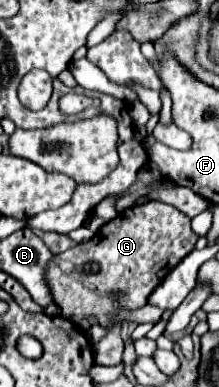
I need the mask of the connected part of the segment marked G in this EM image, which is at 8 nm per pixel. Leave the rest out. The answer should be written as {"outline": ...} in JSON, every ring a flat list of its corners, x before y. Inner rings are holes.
{"outline":[[149,201,125,209,113,221,105,223,95,237,87,243,79,243,65,253,57,255,47,269,47,283,53,291,55,303,61,307,61,315,79,321,95,315,101,325,111,327,111,333,94,345,95,363,115,365,123,359,123,341,119,337,119,325,109,323,109,313,115,309,139,309,147,303,151,291,177,263,195,249,199,235,191,229,191,217,173,205,161,201],[109,291,121,291,123,301,109,301]]}

